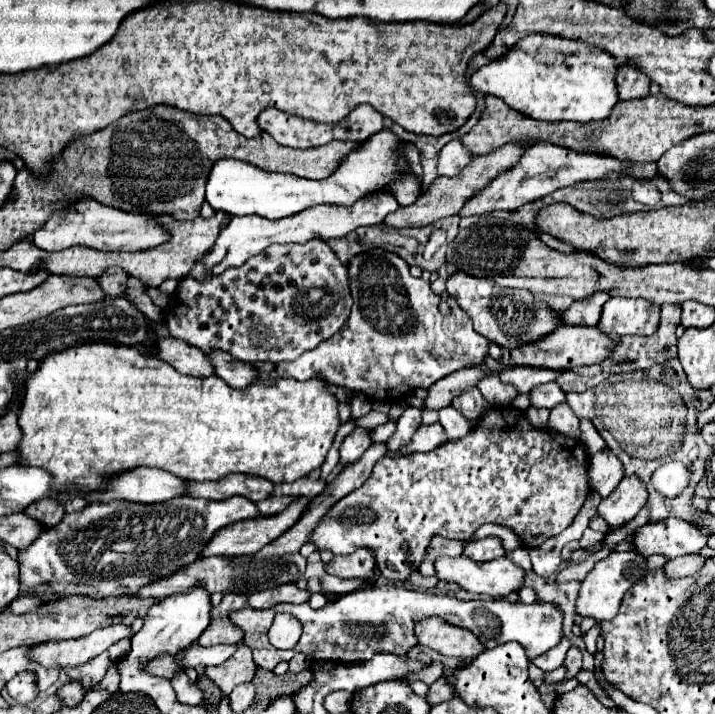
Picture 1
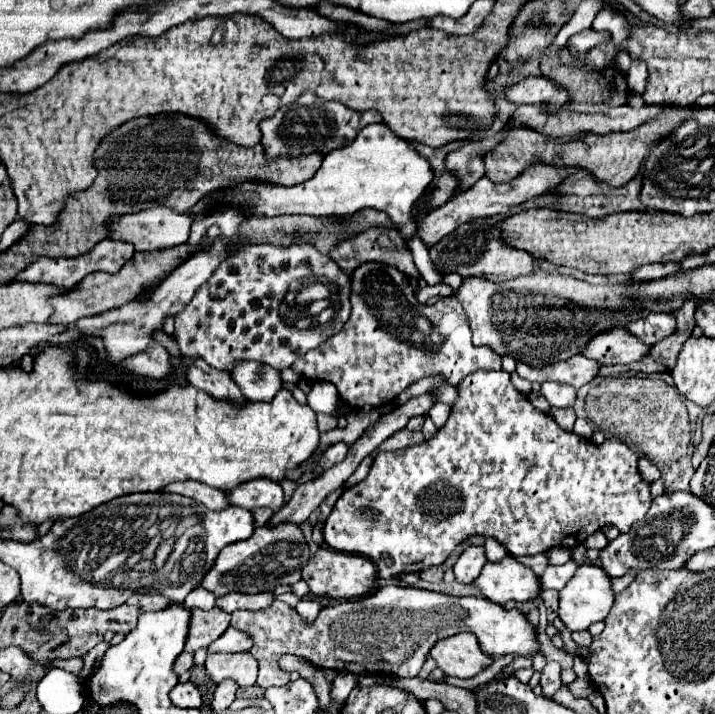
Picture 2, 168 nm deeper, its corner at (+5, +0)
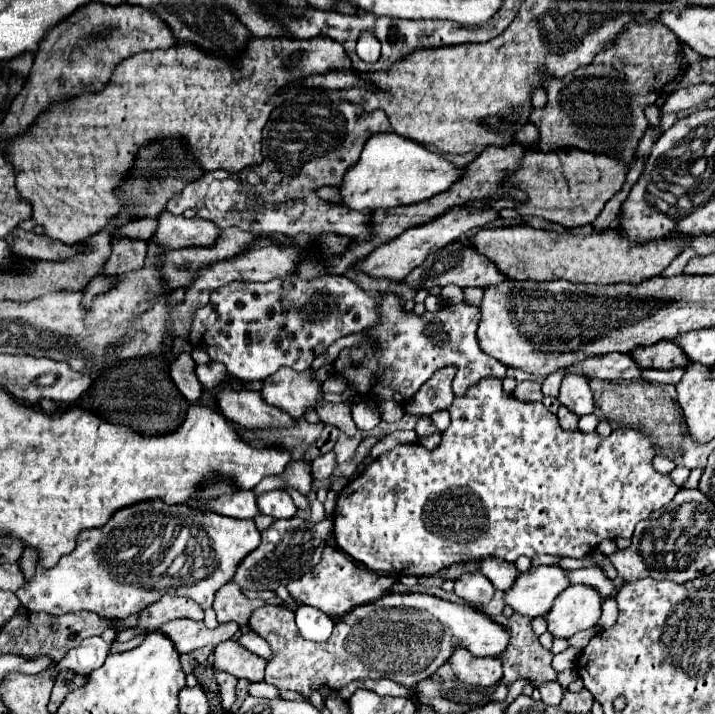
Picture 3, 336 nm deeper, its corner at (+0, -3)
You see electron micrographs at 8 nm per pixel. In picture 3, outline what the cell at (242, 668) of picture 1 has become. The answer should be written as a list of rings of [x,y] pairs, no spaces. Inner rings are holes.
[[[228,639],[220,643],[214,651],[214,667],[228,671],[238,679],[248,681],[264,681],[266,661],[252,651],[244,649],[240,643]]]

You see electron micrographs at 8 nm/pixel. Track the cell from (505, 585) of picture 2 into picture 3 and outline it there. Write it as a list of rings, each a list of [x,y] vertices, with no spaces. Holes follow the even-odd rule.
[[[532,567],[520,573],[510,591],[506,591],[506,603],[520,615],[544,617],[552,607],[552,601],[560,591],[570,585],[564,569],[552,567]]]

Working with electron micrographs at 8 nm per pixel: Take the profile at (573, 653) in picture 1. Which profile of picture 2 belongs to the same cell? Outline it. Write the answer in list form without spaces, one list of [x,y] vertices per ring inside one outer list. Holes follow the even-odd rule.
[[[547,662],[547,666],[541,670],[541,688],[547,698],[551,698],[559,688],[561,682],[561,664],[559,662]]]

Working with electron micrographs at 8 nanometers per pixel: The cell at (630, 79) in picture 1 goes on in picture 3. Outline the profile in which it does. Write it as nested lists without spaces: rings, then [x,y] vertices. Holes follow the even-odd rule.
[[[652,105],[652,107],[648,107],[648,109],[646,109],[646,117],[648,117],[648,121],[650,121],[650,125],[654,127],[654,131],[658,133],[656,137],[660,137],[660,135],[662,135],[662,129],[660,129],[660,109],[658,109],[656,105]]]

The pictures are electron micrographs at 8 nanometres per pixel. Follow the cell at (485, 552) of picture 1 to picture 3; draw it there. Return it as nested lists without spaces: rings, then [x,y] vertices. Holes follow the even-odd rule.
[[[478,571],[462,575],[454,583],[454,593],[466,601],[466,605],[474,609],[482,609],[492,597],[494,597],[494,587],[492,583]]]

